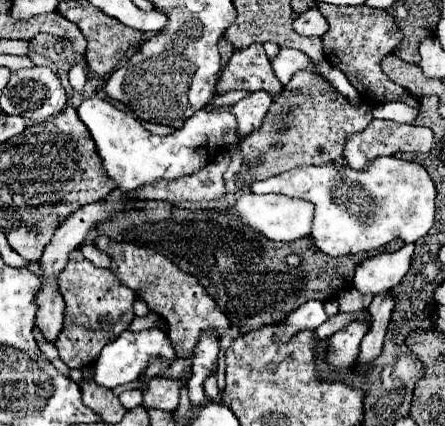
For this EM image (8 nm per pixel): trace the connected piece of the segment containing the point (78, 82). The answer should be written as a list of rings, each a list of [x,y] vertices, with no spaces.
[[[78,63],[70,69],[68,73],[68,79],[70,79],[70,85],[74,87],[74,91],[80,91],[84,87],[84,81],[86,81],[86,65],[84,63]]]

